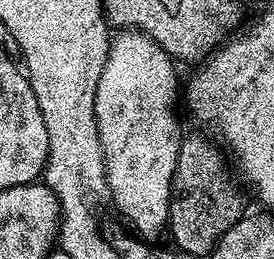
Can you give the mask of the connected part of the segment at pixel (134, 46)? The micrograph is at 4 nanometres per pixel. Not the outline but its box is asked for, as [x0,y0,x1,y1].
[94,28,183,242]

